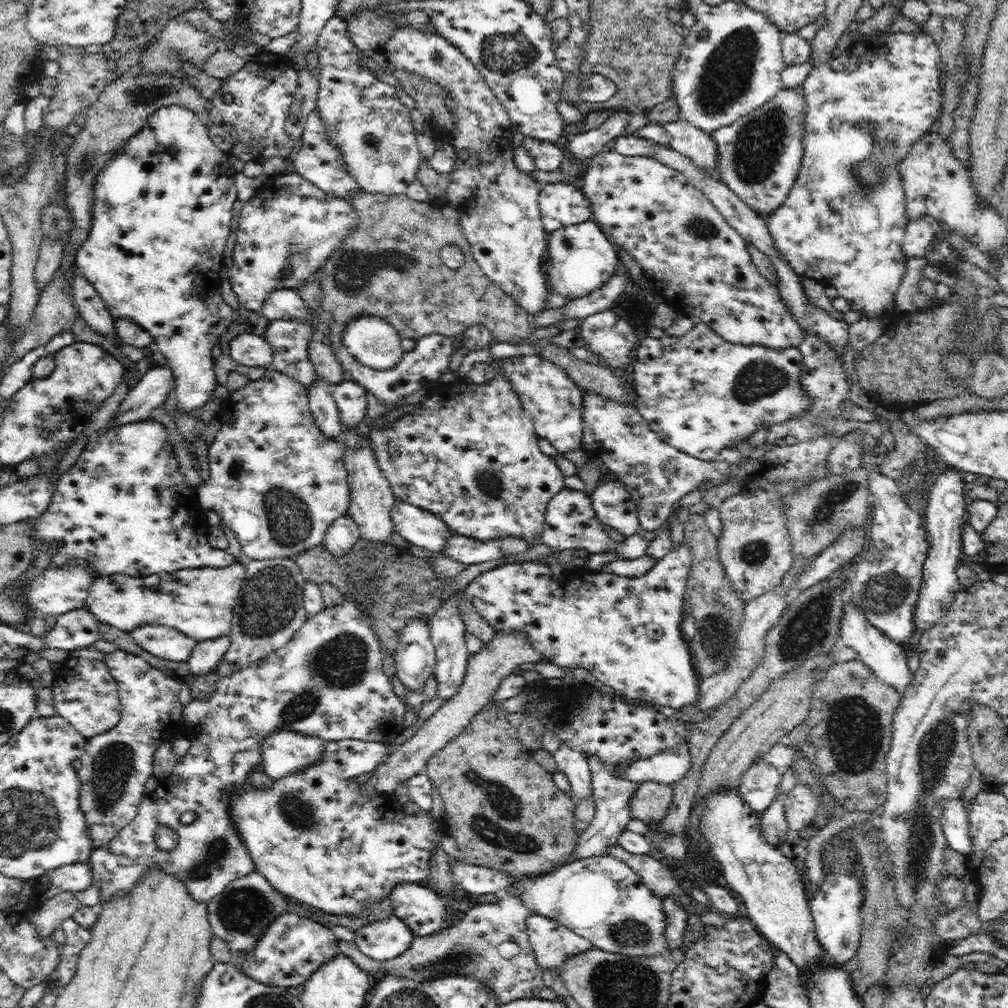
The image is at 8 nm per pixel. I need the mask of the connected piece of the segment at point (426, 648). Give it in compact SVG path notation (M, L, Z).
M415 618L406 623L394 652L395 675L408 690L418 690L433 674L436 664L434 643L430 640L429 619Z

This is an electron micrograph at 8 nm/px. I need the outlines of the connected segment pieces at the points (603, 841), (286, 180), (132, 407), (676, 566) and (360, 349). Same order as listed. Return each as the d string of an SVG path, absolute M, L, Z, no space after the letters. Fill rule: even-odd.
M587 754L585 756L591 771L592 799L596 801L596 812L588 828L580 833L577 850L572 852L572 858L568 858L568 862L576 859L587 859L594 855L604 855L610 846L614 846L617 843L622 832L627 830L628 822L631 819L630 800L639 788L638 782L615 778L615 774L611 772L611 767L608 763L602 762L595 756L587 756Z
M282 173L265 177L262 188L249 200L243 201L236 232L229 282L240 306L253 313L263 313L264 302L278 289L296 289L306 281L320 276L321 268L347 234L357 225L358 212L348 198L338 198L320 190L298 173Z
M152 364L152 367L138 379L121 402L118 415L106 428L112 429L127 423L141 422L150 418L153 410L164 406L168 393L174 389L175 380L170 366Z
M684 539L682 545L673 547L654 563L647 574L632 579L610 572L594 573L584 566L572 565L556 579L549 565L543 562L506 563L482 572L467 585L465 593L467 600L496 632L524 633L542 660L556 663L563 669L586 668L600 684L611 686L618 695L678 709L698 700L700 683L689 641L680 628L691 560L691 550Z
M360 316L343 326L342 342L358 363L376 371L398 365L405 354L397 329L380 316Z

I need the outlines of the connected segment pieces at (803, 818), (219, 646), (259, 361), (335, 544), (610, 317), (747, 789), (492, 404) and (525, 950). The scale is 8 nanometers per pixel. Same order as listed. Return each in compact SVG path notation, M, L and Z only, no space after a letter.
M797 784L793 790L786 793L784 811L792 833L812 825L819 804L817 796L804 784Z
M230 635L198 641L187 660L190 672L193 674L212 672L228 648L230 648Z
M253 333L237 335L229 342L230 355L238 362L238 365L247 367L260 366L271 368L274 362L272 347L264 336L256 336Z
M346 514L336 518L326 530L323 545L334 555L344 556L360 540L358 525Z
M610 308L583 319L580 335L586 344L585 349L608 363L608 367L626 370L633 362L639 340L633 328L628 326Z
M762 758L758 759L742 776L737 789L743 804L746 804L752 812L762 816L762 812L768 810L768 806L778 796L781 779L782 774L774 766Z
M501 360L491 362L496 368L495 375L490 381L484 384L472 383L468 378L454 380L451 383L445 384L439 382L433 395L428 395L423 402L415 404L412 412L404 413L398 417L393 423L383 426L384 422L381 417L374 419L372 430L368 436L370 447L374 451L374 458L378 463L378 467L382 469L382 474L390 483L392 492L394 493L397 502L406 502L420 508L426 509L442 519L452 534L464 535L472 537L480 541L489 541L504 537L516 537L524 539L526 543L540 542L543 526L545 523L545 514L550 499L564 488L564 474L558 469L556 459L547 456L540 451L538 447L539 437L536 435L535 427L531 417L526 414L526 411L520 404L520 397L514 391L512 383L506 379L504 373L498 370L501 366Z
M505 891L500 895L500 900L494 902L494 904L474 905L470 910L466 911L466 914L460 922L455 923L447 930L441 930L438 933L425 937L414 936L406 952L390 960L378 961L366 956L358 949L358 945L354 941L346 942L339 940L338 946L344 955L350 957L354 963L358 964L358 967L368 974L380 972L380 976L394 975L416 981L429 981L436 977L447 975L448 973L460 973L462 975L470 973L476 979L482 979L484 981L484 985L498 999L498 1006L500 1006L518 999L532 998L538 995L539 988L545 986L542 981L543 970L536 963L533 946L526 932L526 918L533 914L530 909L524 907L524 903L520 901L519 896Z

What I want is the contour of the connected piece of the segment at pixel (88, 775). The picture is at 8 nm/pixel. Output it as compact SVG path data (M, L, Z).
M117 649L106 654L104 662L118 687L121 711L118 724L92 738L87 739L84 754L80 757L80 809L86 816L87 826L92 835L94 849L108 846L127 824L130 824L138 814L138 810L145 794L146 781L153 776L154 755L162 742L169 741L173 735L183 727L181 720L184 706L179 701L181 682L168 678L166 673L152 667L141 656L130 654Z

